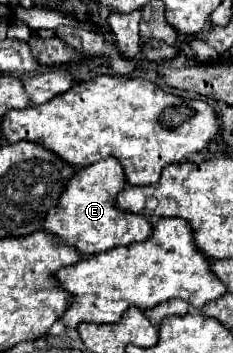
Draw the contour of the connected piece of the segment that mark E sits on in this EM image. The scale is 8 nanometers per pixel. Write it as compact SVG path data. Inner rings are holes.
M115 158L99 160L91 166L79 168L67 182L57 206L47 212L43 230L47 234L53 234L59 244L71 246L83 256L101 254L117 246L129 246L133 242L143 242L147 234L151 234L149 222L143 216L123 214L115 210L115 196L123 188L123 168L119 168L119 162L115 162Z

